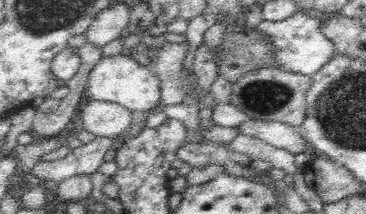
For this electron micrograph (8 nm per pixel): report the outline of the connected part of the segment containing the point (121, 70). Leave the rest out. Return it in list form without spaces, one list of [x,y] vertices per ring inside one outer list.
[[[102,56],[99,64],[90,72],[88,81],[89,101],[115,103],[126,108],[130,113],[152,111],[161,100],[161,85],[158,78],[148,68],[136,63],[132,56]]]

